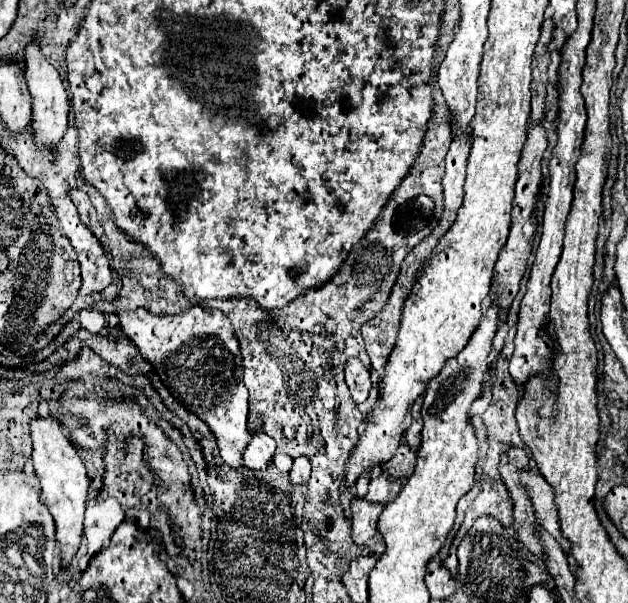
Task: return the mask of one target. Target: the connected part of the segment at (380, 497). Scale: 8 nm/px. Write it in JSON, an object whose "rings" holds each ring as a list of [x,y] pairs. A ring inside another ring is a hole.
{"rings":[[[380,474],[380,476],[376,476],[370,482],[366,498],[372,500],[372,502],[386,504],[386,502],[390,502],[390,500],[396,498],[396,494],[400,492],[400,488],[402,488],[402,480],[390,480],[390,476]]]}

